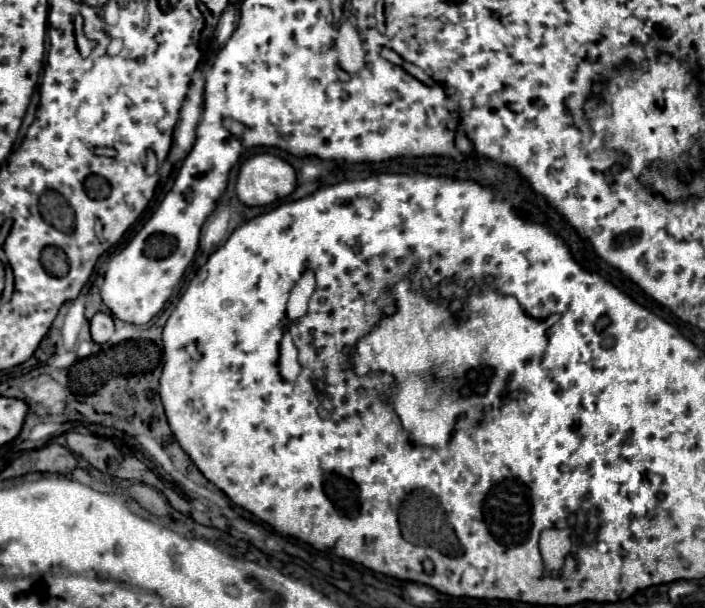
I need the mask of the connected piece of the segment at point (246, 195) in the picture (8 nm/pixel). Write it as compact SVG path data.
M262 152L246 158L238 170L236 194L246 206L266 206L288 196L296 186L296 172L284 158Z

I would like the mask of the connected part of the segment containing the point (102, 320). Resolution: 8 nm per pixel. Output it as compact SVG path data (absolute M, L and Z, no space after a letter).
M104 312L94 314L94 318L90 322L90 332L92 332L94 342L98 342L98 344L108 342L110 336L114 334L114 318L104 314Z

